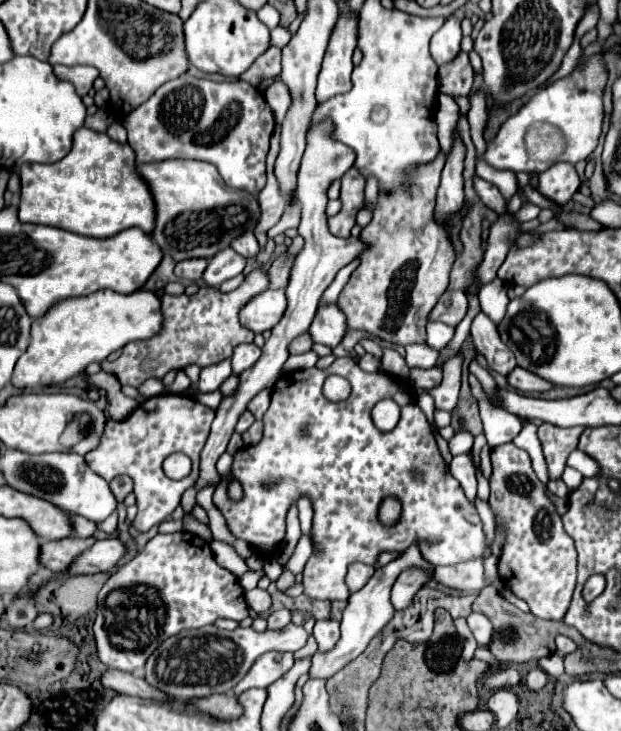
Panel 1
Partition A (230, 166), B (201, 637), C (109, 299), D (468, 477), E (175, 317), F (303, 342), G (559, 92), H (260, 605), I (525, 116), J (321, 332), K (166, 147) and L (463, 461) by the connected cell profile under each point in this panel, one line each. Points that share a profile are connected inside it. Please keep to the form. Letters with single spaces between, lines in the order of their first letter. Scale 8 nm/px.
A K
B
C
D L
E
F
G I
H
J

